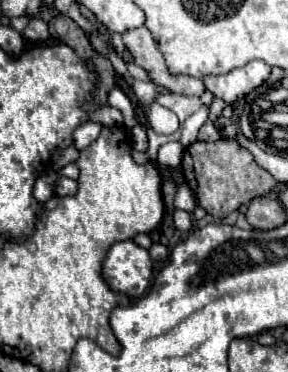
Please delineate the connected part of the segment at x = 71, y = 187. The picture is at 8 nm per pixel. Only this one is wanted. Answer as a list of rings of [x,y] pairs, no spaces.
[[[59,177],[57,185],[55,185],[55,193],[57,195],[73,195],[73,193],[77,193],[77,181],[69,179],[69,177]]]

